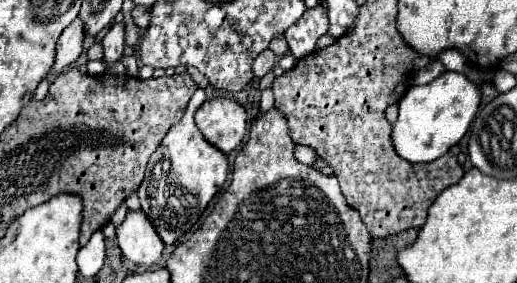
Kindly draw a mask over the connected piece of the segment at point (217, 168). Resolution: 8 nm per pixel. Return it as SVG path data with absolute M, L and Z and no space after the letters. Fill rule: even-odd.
M198 89L192 95L184 117L176 125L172 125L172 129L164 135L160 147L152 153L144 181L138 189L144 213L148 215L166 245L172 245L200 219L200 215L204 213L212 197L220 191L228 175L226 155L214 145L210 145L194 123L194 113L204 99L204 89Z

